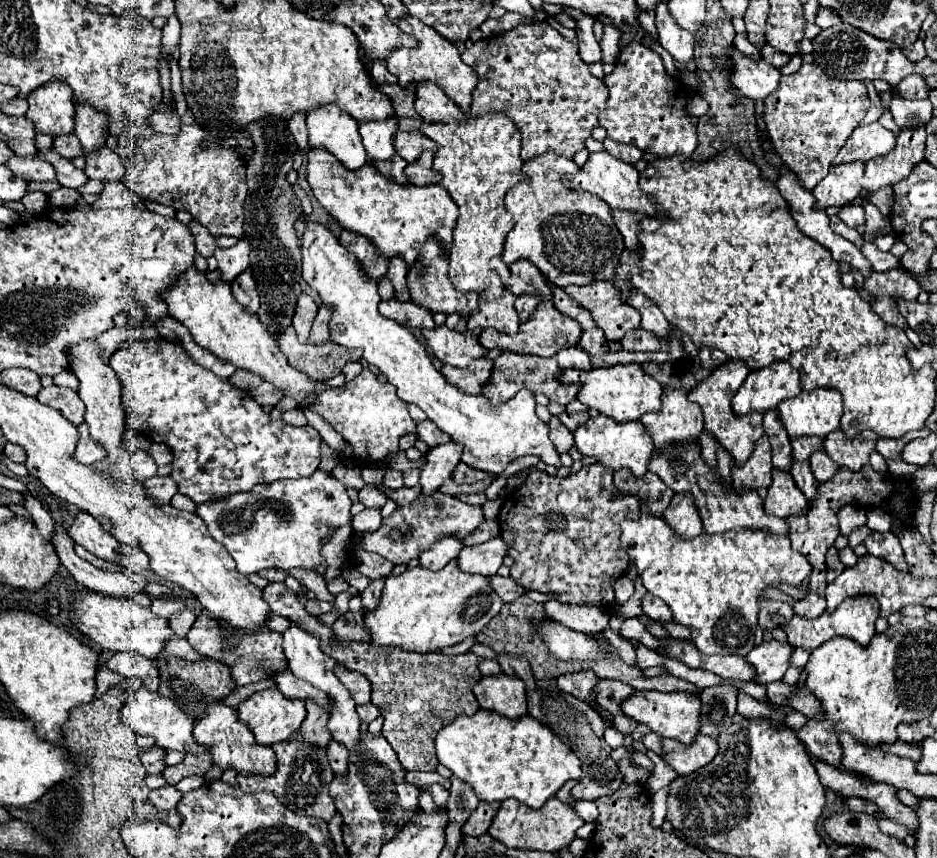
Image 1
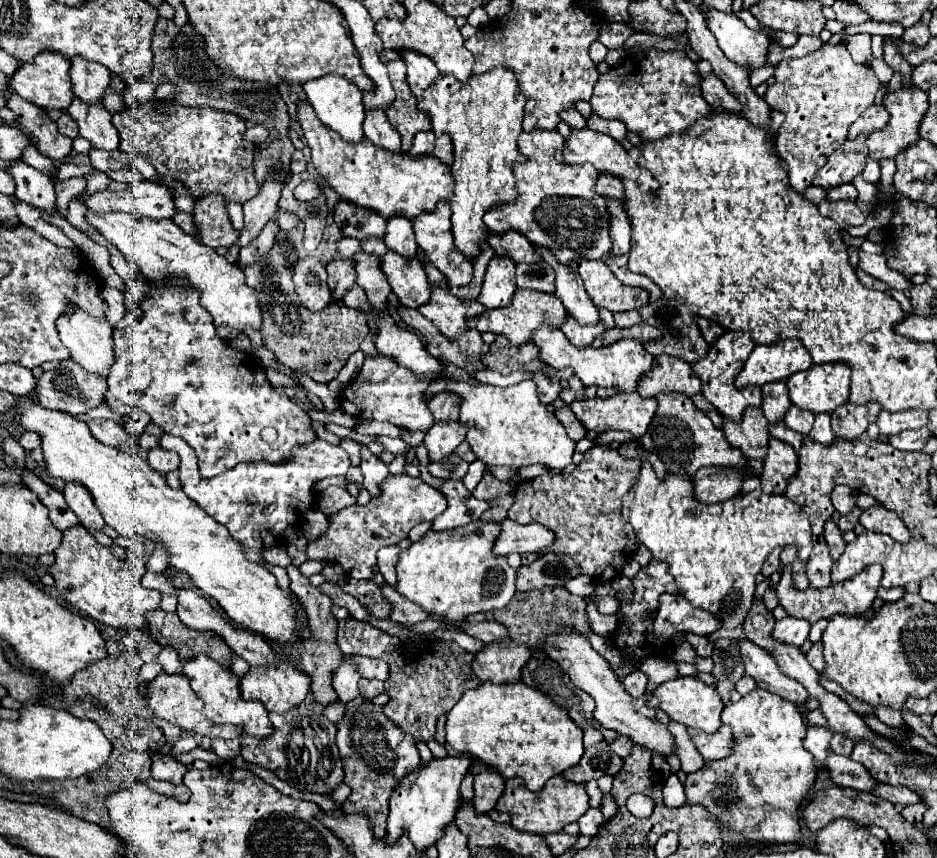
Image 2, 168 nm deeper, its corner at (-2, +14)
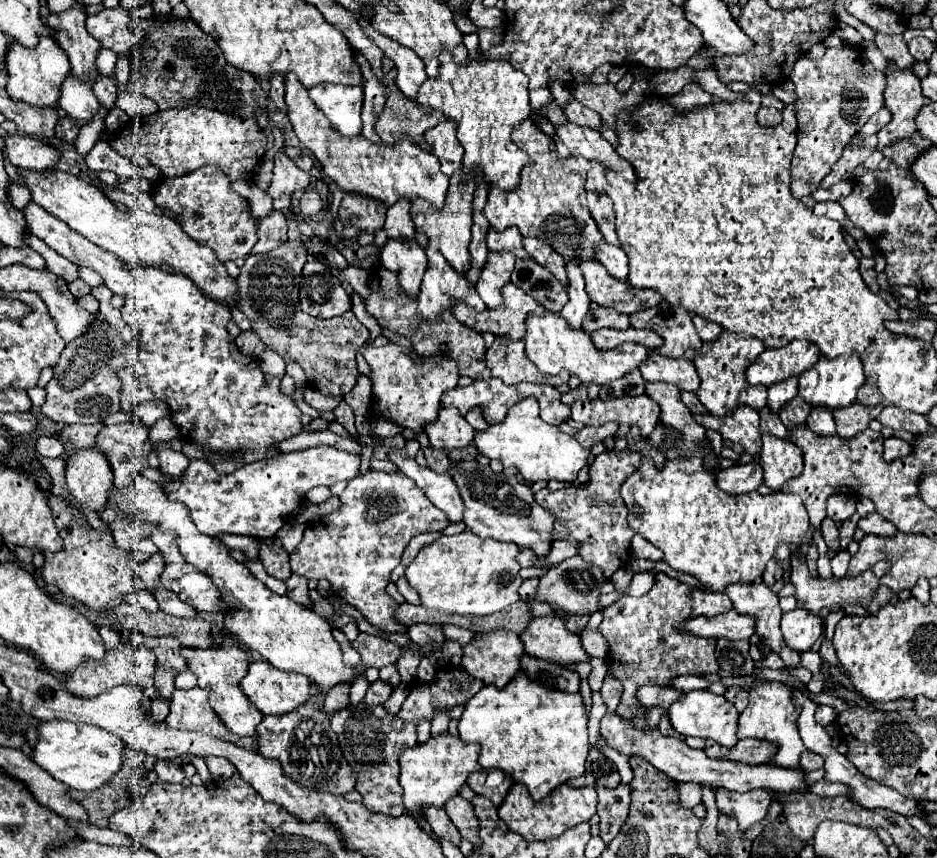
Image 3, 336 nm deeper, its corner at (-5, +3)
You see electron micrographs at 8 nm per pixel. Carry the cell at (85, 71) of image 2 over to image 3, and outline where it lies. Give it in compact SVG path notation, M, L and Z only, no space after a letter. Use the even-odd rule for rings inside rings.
M77 4L67 12L51 14L47 18L47 24L53 30L57 30L55 40L67 52L71 62L71 72L79 78L89 78L91 82L97 82L99 72L95 56L101 44L85 30L85 18L87 14L83 6Z

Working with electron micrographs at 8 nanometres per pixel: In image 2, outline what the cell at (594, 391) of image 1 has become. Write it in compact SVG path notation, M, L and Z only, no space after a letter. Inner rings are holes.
M542 325L532 341L540 347L540 357L544 363L548 363L554 369L566 369L570 367L574 371L574 375L578 375L578 379L584 383L584 387L612 387L620 393L634 393L638 387L638 381L642 379L642 375L646 375L652 365L654 365L654 357L642 347L640 341L632 341L632 339L624 339L624 341L616 341L608 347L576 347L570 345L570 341L564 337L564 333L560 329L550 329L548 325Z

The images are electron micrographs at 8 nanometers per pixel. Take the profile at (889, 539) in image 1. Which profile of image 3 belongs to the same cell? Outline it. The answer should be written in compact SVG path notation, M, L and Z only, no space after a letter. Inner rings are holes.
M877 512L863 516L857 522L857 526L863 528L867 534L877 534L877 536L895 536L895 532L897 532L897 528L889 520L885 520L883 516L879 516Z

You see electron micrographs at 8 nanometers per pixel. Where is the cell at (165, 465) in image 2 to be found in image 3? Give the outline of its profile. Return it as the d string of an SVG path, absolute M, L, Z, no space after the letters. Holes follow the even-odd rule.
M155 442L153 450L157 452L157 458L161 462L161 472L171 474L171 476L181 476L185 468L189 466L189 458L183 456L181 452L173 450L169 442Z

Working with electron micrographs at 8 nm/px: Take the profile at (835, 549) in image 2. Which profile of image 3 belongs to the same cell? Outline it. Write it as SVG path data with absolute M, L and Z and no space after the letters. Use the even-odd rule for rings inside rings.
M827 516L823 522L821 522L821 534L825 538L825 544L831 548L831 550L839 550L839 530L835 526L835 522Z

